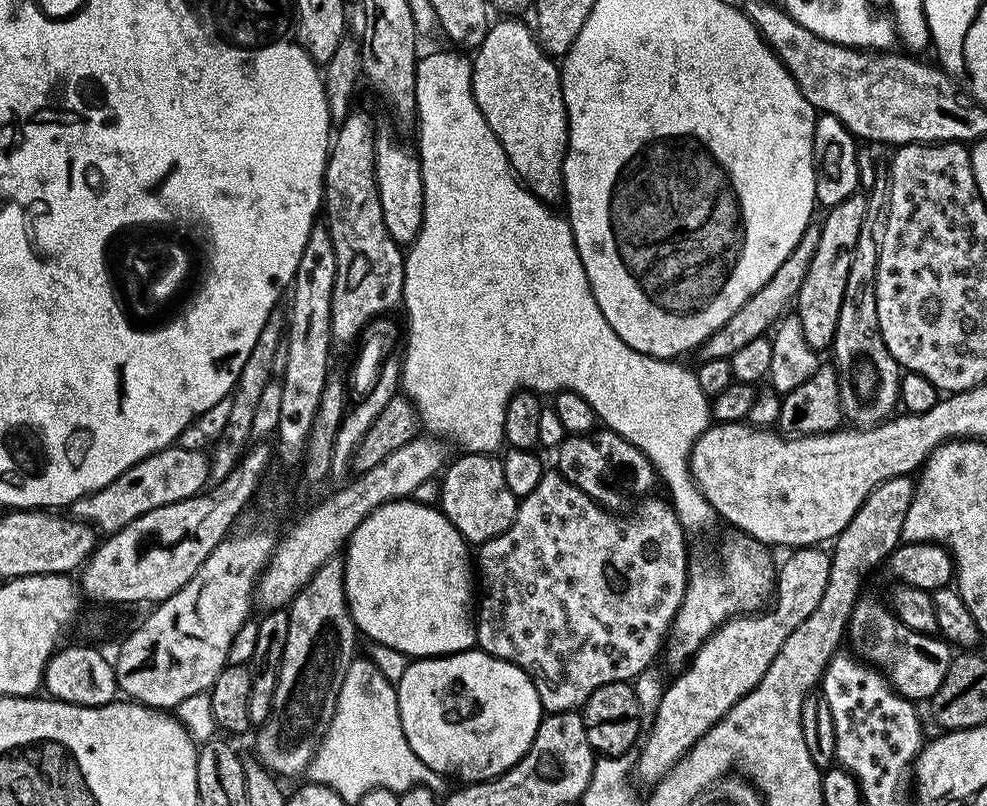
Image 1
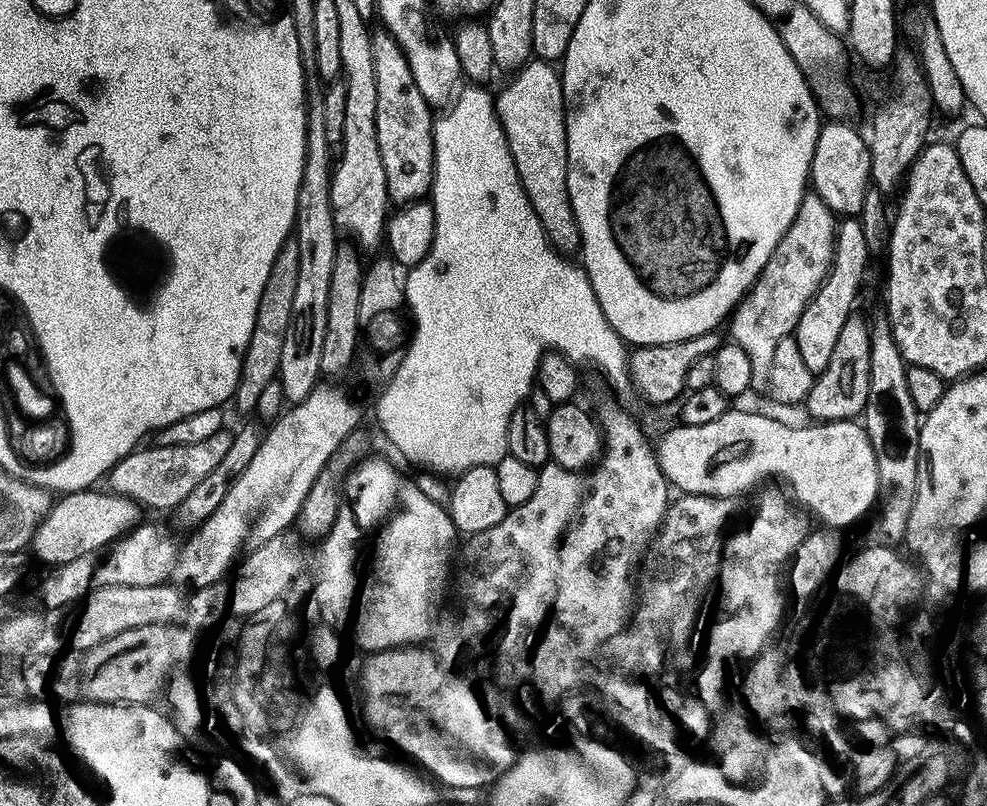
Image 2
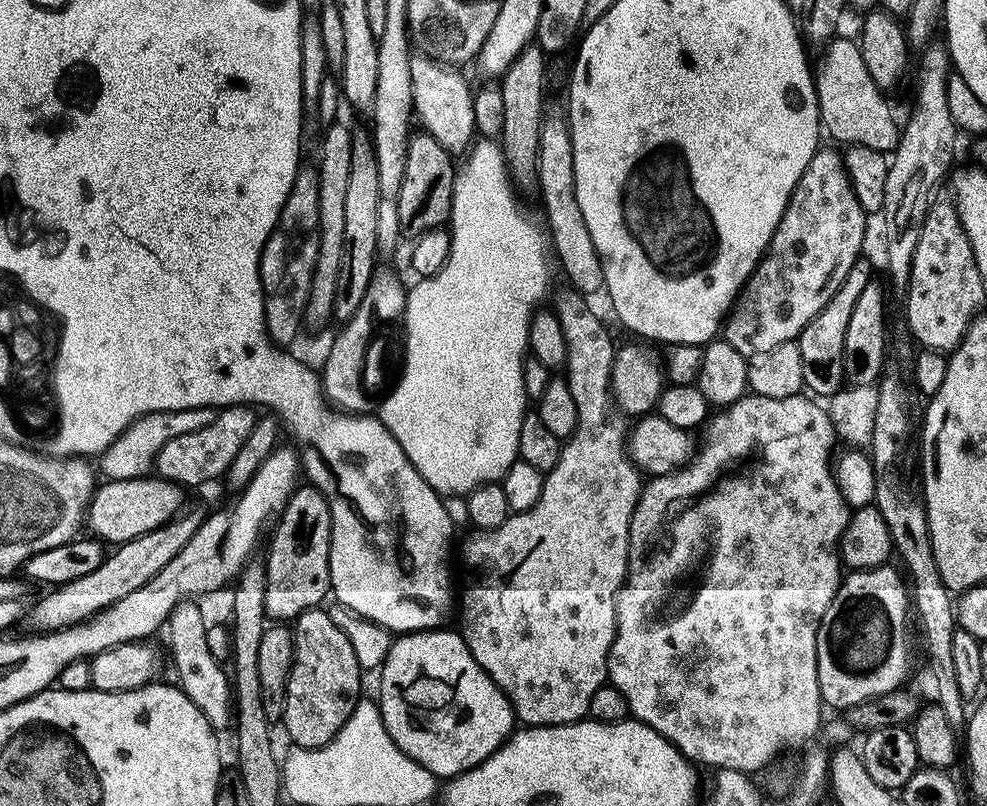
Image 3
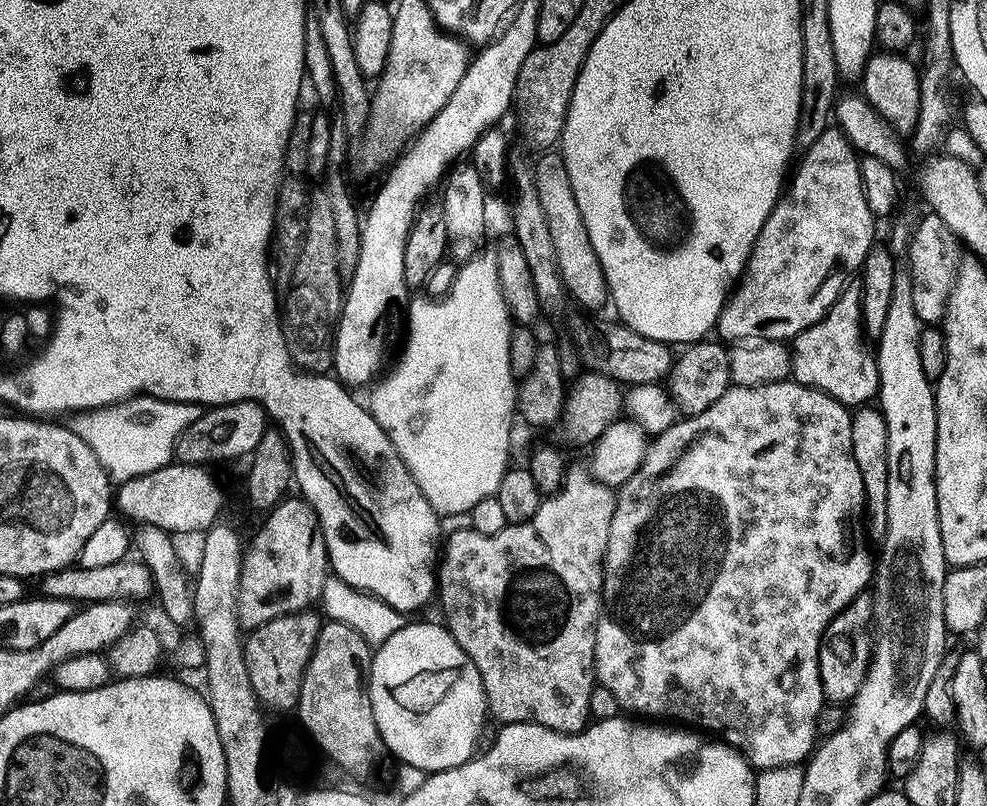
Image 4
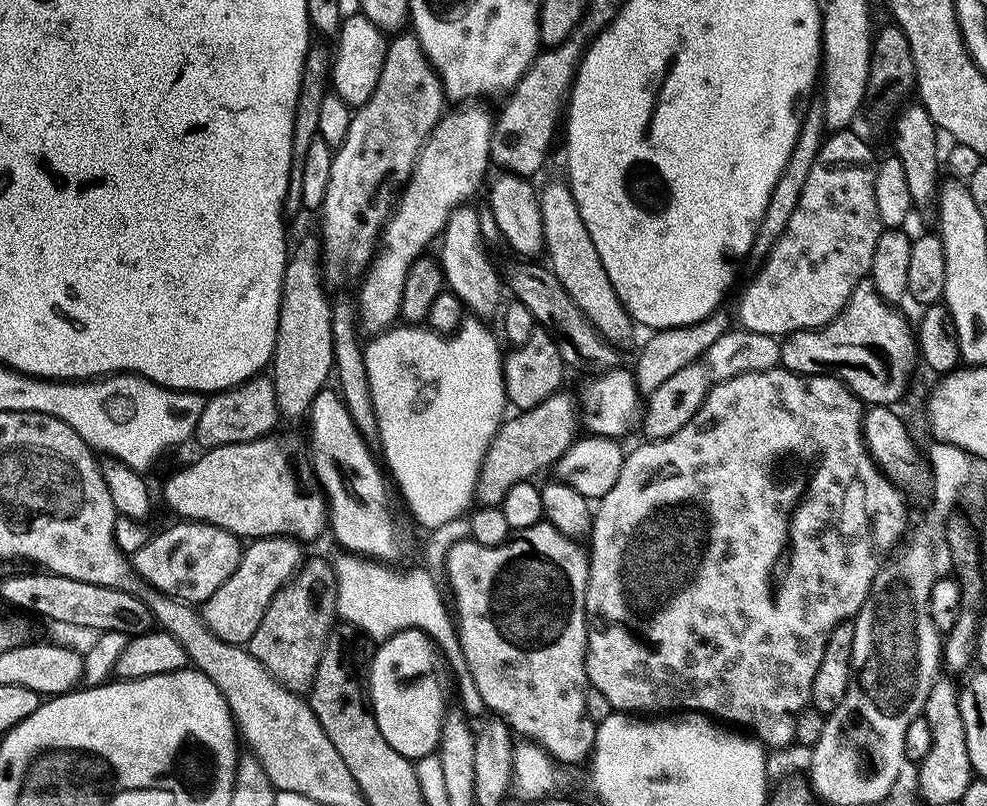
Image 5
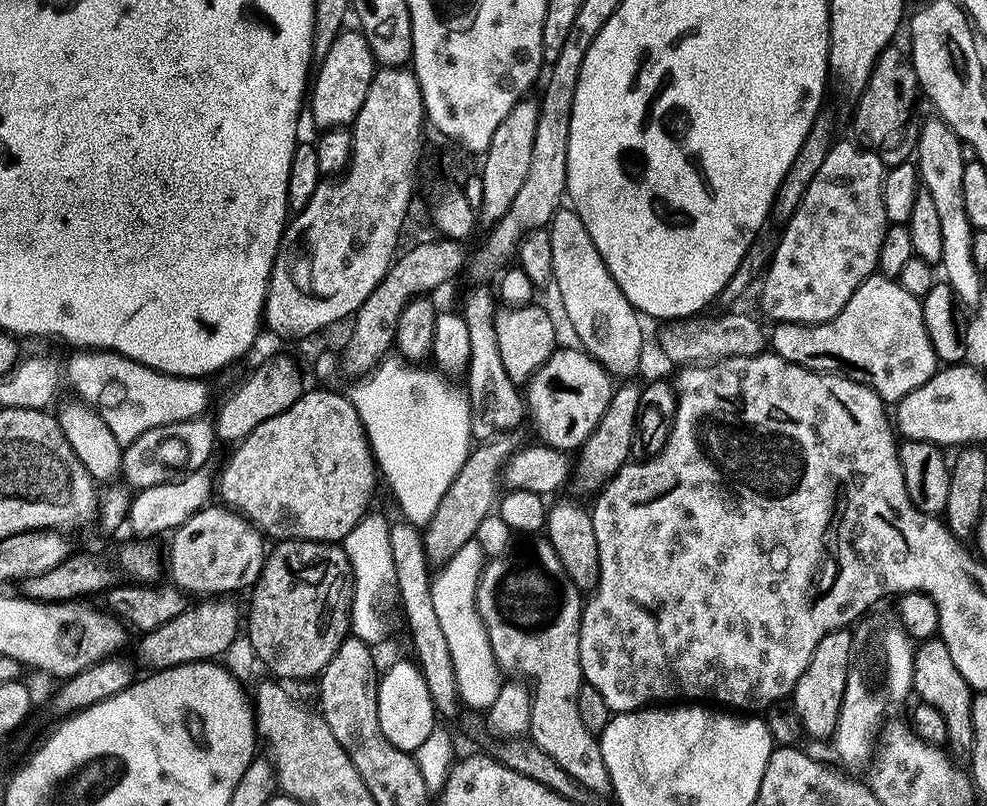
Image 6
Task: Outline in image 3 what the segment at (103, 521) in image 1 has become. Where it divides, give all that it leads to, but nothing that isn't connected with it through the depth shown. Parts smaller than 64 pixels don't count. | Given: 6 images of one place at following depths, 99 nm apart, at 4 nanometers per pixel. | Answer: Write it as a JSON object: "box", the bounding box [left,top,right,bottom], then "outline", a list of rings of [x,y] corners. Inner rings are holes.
{"box":[154,406,258,490],"outline":[[[233,406],[222,408],[216,412],[214,422],[202,426],[202,430],[194,430],[190,434],[182,434],[179,438],[170,438],[162,450],[158,450],[154,465],[155,475],[171,484],[179,484],[188,490],[199,489],[202,482],[219,480],[224,476],[230,464],[237,457],[238,450],[250,437],[258,416],[251,407]]]}

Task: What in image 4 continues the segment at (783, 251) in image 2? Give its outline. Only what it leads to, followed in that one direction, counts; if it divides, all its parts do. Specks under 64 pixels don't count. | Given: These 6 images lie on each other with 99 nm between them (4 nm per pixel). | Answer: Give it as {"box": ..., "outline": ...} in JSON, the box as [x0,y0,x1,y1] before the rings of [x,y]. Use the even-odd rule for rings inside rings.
{"box":[715,126,878,342],"outline":[[[830,126],[807,147],[806,152],[808,154],[796,177],[795,174],[791,177],[762,230],[758,230],[758,238],[748,256],[744,274],[720,311],[715,331],[720,332],[721,341],[735,342],[746,338],[770,338],[785,342],[795,340],[799,332],[814,326],[814,322],[818,322],[830,310],[830,306],[834,306],[844,287],[853,283],[854,277],[863,269],[866,254],[877,243],[878,220],[873,216],[864,193],[860,169],[862,156],[856,151],[855,145],[839,127]]]}

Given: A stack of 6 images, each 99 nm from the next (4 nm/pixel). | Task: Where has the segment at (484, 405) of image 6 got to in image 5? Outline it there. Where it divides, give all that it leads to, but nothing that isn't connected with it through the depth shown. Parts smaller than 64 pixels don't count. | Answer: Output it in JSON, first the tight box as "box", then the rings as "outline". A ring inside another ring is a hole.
{"box":[438,204,504,320],"outline":[[[472,204],[460,205],[451,212],[440,236],[442,248],[438,251],[438,259],[449,291],[457,295],[469,313],[479,319],[490,320],[501,309],[504,288],[499,269],[496,270],[486,252],[488,248],[481,236],[477,212],[477,207]]]}

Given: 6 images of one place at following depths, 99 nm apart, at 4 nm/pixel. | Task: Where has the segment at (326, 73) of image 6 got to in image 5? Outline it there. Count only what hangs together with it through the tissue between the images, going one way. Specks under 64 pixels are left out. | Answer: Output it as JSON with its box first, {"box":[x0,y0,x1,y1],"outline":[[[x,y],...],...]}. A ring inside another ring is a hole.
{"box":[330,10,389,108],"outline":[[[359,10],[353,16],[345,15],[340,22],[340,31],[334,38],[336,48],[332,57],[330,73],[331,91],[337,92],[348,107],[360,108],[374,94],[374,86],[378,86],[378,78],[382,74],[382,62],[386,62],[386,50],[389,37],[370,18],[366,18]]]}

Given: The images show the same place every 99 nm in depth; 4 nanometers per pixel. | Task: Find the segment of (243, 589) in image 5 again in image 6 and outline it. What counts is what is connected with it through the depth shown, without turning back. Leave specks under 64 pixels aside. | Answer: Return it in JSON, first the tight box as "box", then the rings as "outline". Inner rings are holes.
{"box":[136,598,242,670],"outline":[[[204,598],[193,603],[178,618],[170,618],[158,630],[150,630],[139,637],[136,644],[136,656],[148,667],[148,670],[173,668],[179,664],[194,664],[197,662],[212,662],[220,656],[236,640],[236,635],[242,632],[242,608],[235,604],[232,598]]]}

